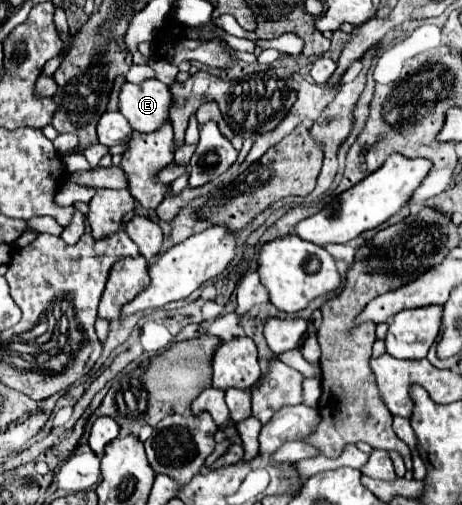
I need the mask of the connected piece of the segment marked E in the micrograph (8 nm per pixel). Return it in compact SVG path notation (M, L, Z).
M149 79L141 85L125 83L119 93L119 111L137 133L153 133L169 121L169 103L173 103L171 89Z

